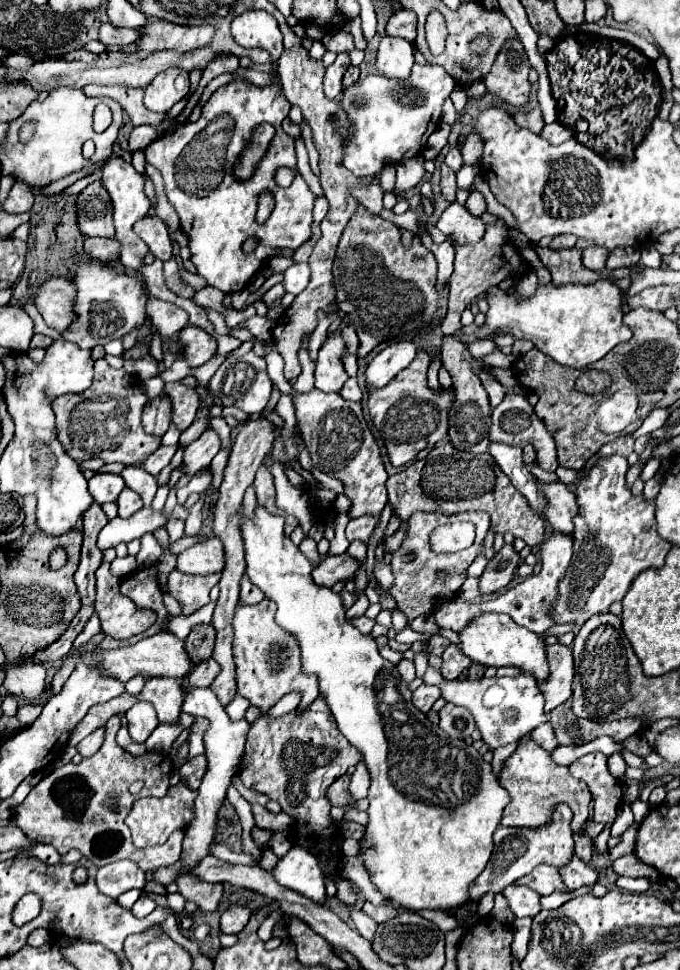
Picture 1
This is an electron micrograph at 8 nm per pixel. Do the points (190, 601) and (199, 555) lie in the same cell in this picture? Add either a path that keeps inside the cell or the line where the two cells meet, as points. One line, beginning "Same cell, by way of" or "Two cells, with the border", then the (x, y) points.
Two cells, with the border (177, 568), (181, 573), (193, 575), (207, 576), (220, 574)

